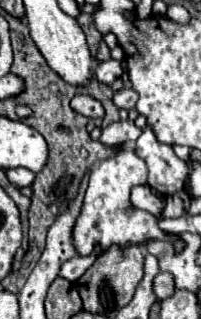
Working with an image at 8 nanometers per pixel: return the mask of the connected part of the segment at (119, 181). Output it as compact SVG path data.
M122 150L116 156L94 164L94 168L90 170L90 184L86 190L84 208L76 220L76 228L72 234L78 254L88 256L96 242L102 246L102 250L106 250L110 248L110 244L126 248L126 244L142 244L146 238L172 238L158 228L158 222L150 212L132 208L130 204L132 186L144 184L146 176L148 170L144 160L138 158L132 150Z

